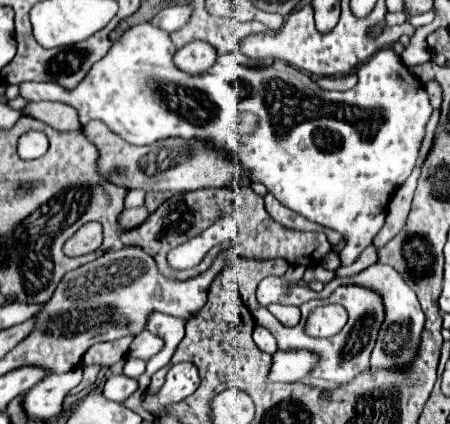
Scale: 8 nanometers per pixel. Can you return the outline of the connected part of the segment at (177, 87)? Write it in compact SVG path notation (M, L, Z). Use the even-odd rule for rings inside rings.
M146 22L146 24L138 24L130 30L124 32L124 36L110 48L110 52L92 66L92 70L88 72L88 76L74 88L74 90L68 90L56 82L44 82L44 84L36 84L36 82L24 82L20 84L20 96L24 96L26 100L30 102L40 102L40 100L54 100L54 102L64 102L72 108L78 110L78 116L80 116L80 122L82 124L88 124L90 120L102 120L106 122L116 134L120 134L124 140L132 142L132 144L152 144L156 140L164 140L168 136L180 136L180 138L204 138L208 142L212 142L214 146L220 146L220 148L228 148L232 150L232 158L244 166L244 168L250 168L252 172L252 180L254 182L262 182L274 196L278 202L282 202L286 208L298 212L300 216L308 218L308 220L314 220L318 224L324 224L328 228L334 228L338 230L340 234L344 234L346 238L346 246L344 250L340 252L340 260L342 260L342 266L348 266L352 264L360 252L364 248L368 248L372 244L372 236L376 236L376 232L382 228L384 224L384 218L386 218L386 210L388 210L388 202L392 198L392 194L406 182L406 178L410 176L412 168L416 166L416 160L418 160L418 154L420 154L420 146L422 146L422 140L424 140L424 134L426 134L426 124L432 116L432 106L430 106L430 98L428 98L428 92L424 88L424 84L414 76L410 74L410 70L406 68L406 64L402 62L402 58L392 50L392 48L382 48L380 52L376 52L366 64L360 66L358 70L358 84L356 88L352 90L346 90L346 92L328 92L328 90L322 90L308 74L284 64L278 60L278 68L274 64L270 66L240 66L240 64L214 64L208 72L204 74L186 74L182 70L178 70L174 66L173 55L177 51L177 47L172 44L170 40L170 34L164 32L162 28ZM284 98L286 98L286 146L280 144L280 128L278 128L278 118L282 114L282 106L284 106ZM246 114L254 114L256 116L256 128L252 132L244 132L240 130L240 126L244 126L242 118Z

